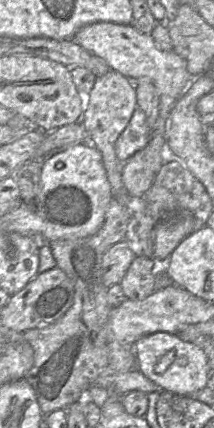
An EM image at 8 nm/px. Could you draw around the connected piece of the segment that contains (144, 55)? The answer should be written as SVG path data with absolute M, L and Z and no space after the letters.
M92 23L79 29L72 39L88 52L102 58L110 70L119 72L129 80L135 81L141 77L150 78L159 92L160 110L163 110L165 127L175 102L195 78L187 71L185 59L173 50L159 49L150 34L141 33L130 24Z

